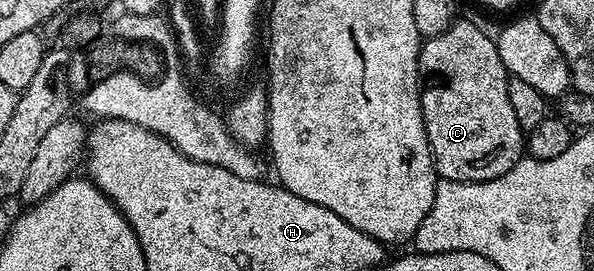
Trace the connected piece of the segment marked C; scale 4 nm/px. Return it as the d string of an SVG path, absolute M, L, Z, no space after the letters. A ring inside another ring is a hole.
M463 18L456 19L441 34L422 41L419 70L425 77L425 87L421 92L423 121L436 173L444 180L470 184L483 184L487 180L501 178L501 174L508 172L524 155L525 133L509 102L509 75L502 64L496 41L491 36L487 37L477 25Z

